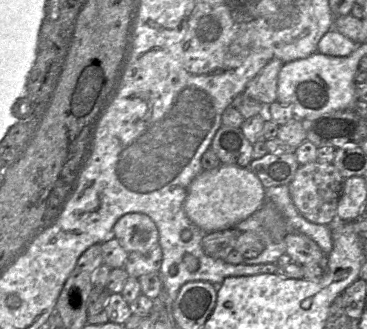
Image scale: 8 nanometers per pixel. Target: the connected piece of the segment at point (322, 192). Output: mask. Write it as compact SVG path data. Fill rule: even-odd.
M311 162L299 166L288 187L291 200L301 216L314 224L329 225L336 219L343 182L344 178L332 163Z

